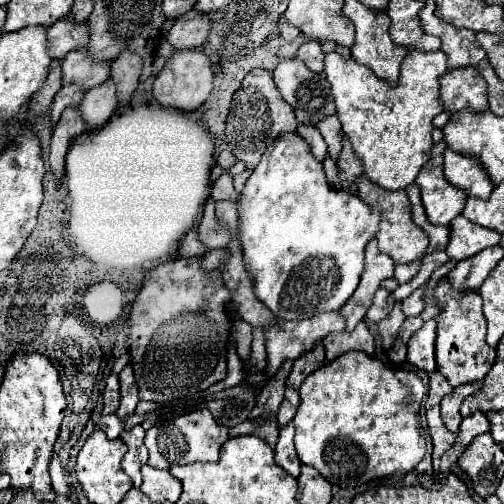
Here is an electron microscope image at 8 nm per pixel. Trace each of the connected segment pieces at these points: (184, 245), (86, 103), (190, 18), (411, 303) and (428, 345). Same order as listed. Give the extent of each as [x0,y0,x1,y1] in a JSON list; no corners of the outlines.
[[178,231,208,257],[80,79,118,131],[168,9,212,51],[402,285,426,315],[408,321,436,373]]

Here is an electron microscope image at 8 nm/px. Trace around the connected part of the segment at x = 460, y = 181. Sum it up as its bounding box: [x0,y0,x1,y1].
[444,149,492,199]

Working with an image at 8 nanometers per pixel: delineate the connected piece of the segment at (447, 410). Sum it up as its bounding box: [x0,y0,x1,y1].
[440,381,482,433]

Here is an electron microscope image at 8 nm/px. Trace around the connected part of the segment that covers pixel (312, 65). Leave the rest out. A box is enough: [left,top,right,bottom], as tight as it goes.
[296,41,324,73]

